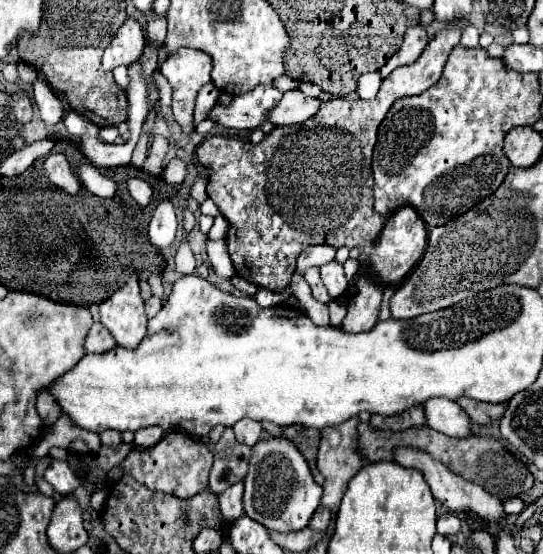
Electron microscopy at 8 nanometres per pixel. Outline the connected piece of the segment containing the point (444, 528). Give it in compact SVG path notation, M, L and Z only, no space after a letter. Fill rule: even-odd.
M444 513L438 517L438 533L440 535L456 535L460 531L460 519L454 513Z

